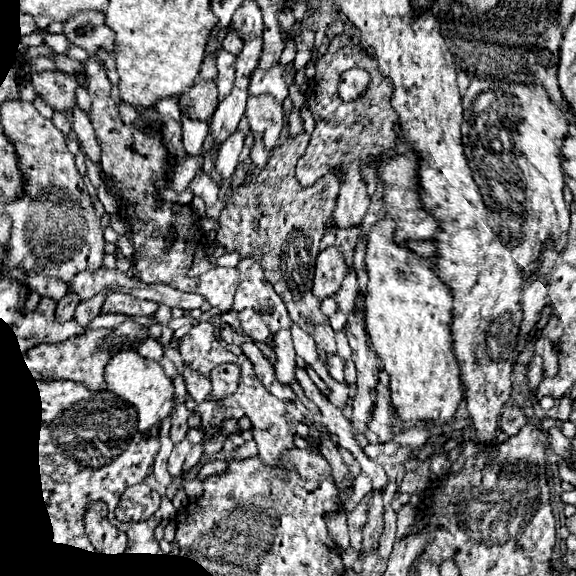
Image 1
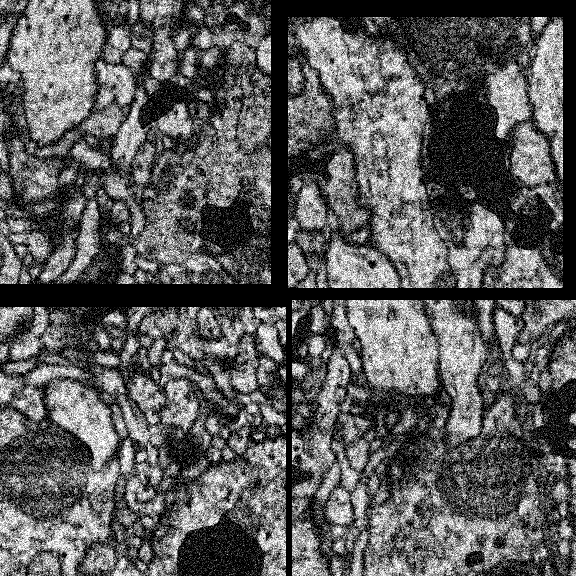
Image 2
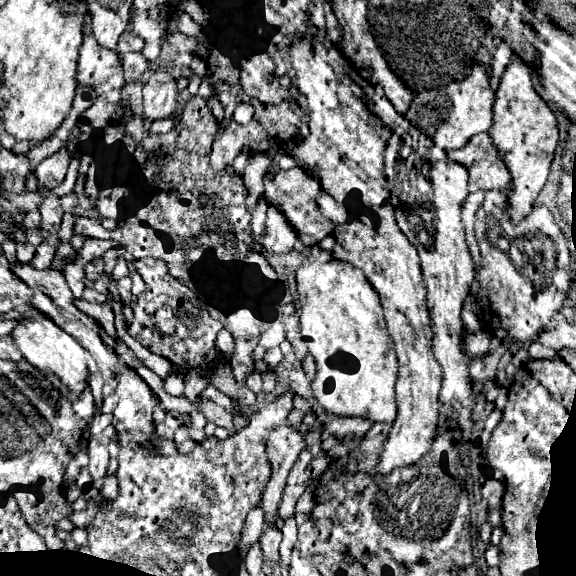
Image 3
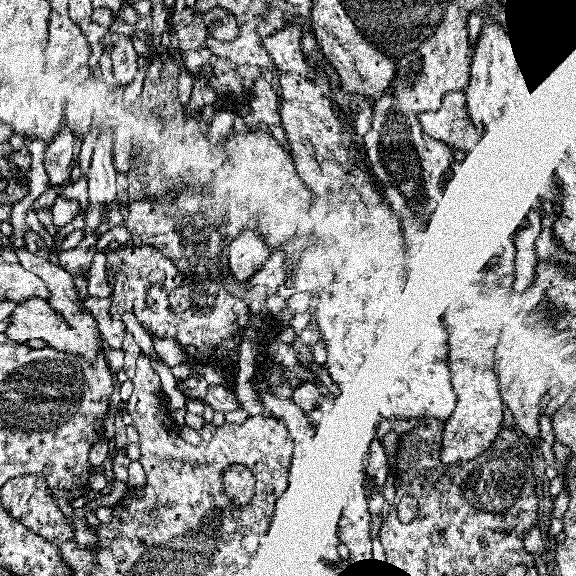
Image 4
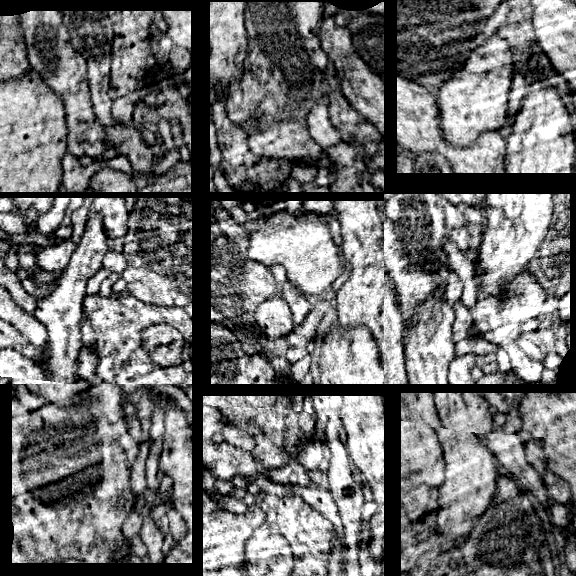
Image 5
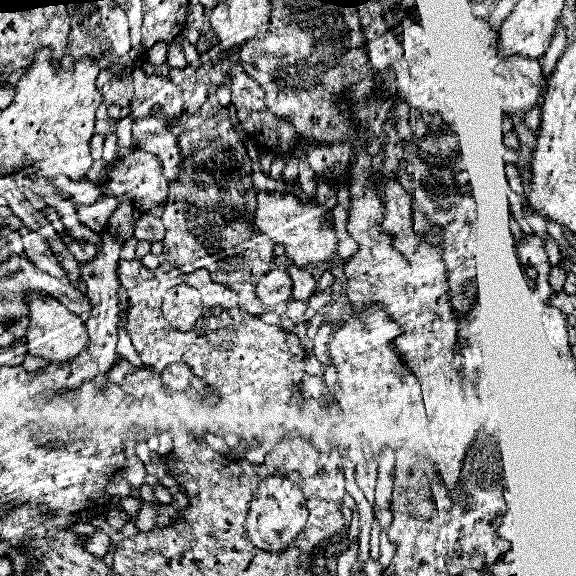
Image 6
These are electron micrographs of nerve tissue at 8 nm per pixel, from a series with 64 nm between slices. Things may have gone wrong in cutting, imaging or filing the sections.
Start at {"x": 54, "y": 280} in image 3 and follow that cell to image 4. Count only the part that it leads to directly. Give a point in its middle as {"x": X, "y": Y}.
{"x": 65, "y": 300}

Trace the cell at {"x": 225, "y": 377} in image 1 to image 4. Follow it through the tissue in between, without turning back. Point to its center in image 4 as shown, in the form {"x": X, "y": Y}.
{"x": 173, "y": 558}

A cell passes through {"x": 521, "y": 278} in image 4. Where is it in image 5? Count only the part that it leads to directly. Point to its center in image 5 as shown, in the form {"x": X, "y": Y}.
{"x": 462, "y": 327}

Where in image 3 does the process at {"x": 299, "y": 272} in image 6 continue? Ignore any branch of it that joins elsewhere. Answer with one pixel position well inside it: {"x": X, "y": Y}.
{"x": 279, "y": 239}

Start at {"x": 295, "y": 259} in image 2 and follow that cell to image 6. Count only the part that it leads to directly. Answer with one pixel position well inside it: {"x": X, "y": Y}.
{"x": 275, "y": 288}

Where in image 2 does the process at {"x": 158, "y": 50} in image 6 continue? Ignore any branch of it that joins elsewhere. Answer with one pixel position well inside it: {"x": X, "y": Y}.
{"x": 136, "y": 60}

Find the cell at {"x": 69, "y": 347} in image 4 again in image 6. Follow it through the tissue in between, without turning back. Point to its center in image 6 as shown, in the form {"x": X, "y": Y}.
{"x": 54, "y": 333}

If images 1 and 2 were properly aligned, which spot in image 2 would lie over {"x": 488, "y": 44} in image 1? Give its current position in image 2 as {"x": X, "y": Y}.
{"x": 461, "y": 42}

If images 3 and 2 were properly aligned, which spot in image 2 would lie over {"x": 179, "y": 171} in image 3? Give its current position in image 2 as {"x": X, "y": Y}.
{"x": 195, "y": 180}

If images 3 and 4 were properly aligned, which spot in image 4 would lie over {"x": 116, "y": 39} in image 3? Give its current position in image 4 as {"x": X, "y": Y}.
{"x": 85, "y": 11}

